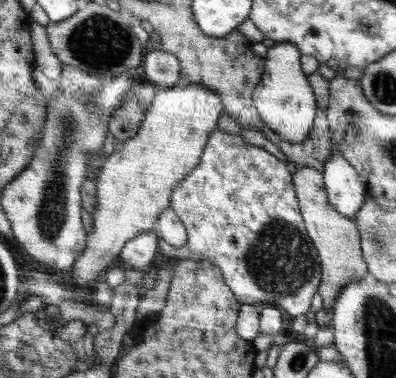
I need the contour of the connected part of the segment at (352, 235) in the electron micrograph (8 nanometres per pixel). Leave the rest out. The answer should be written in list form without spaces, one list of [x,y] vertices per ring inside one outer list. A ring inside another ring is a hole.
[[[314,167],[298,168],[292,181],[305,228],[321,260],[321,282],[317,292],[322,296],[324,309],[332,312],[333,303],[342,291],[342,286],[348,282],[360,281],[369,273],[362,255],[359,233],[355,222],[338,213],[328,201],[320,171]]]

